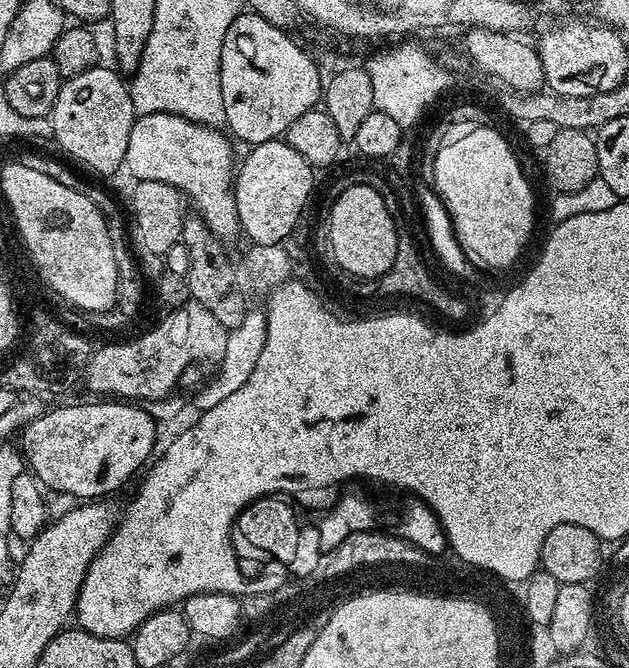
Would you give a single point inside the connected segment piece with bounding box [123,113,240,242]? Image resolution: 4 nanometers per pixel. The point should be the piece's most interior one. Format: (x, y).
(196, 159)

